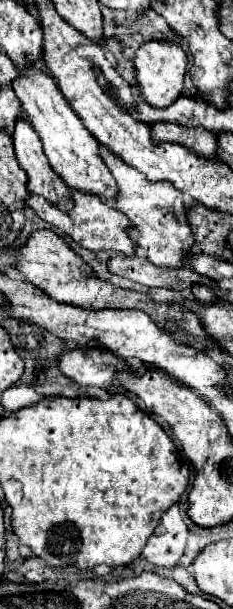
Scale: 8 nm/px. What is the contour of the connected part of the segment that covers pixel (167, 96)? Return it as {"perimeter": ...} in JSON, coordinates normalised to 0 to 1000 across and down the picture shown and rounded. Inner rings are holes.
{"perimeter":[[[631,69],[579,89],[588,138],[605,141],[605,161],[657,177],[717,177],[785,154],[785,128],[803,118],[803,92],[785,79],[751,69]]]}

